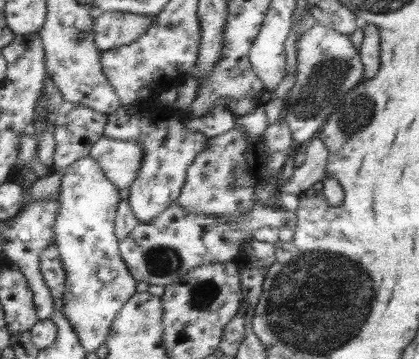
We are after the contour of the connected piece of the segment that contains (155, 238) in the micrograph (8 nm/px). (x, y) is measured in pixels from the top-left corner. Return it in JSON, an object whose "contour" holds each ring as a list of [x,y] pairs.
{"contour":[[[256,194],[254,204],[248,210],[242,210],[238,218],[224,218],[224,215],[221,215],[221,220],[217,214],[184,210],[175,202],[151,222],[139,223],[127,238],[119,242],[119,253],[135,281],[167,287],[193,268],[233,261],[244,244],[252,238],[255,229],[261,227],[294,229],[295,215],[294,212],[277,208],[275,204],[259,202]]]}

